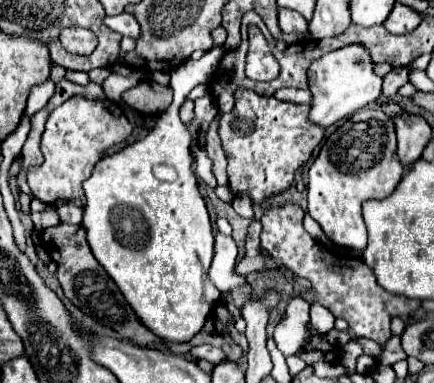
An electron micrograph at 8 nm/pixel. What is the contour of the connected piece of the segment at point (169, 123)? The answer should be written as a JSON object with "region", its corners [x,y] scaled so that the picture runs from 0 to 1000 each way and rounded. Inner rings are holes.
{"region":[[[491,120],[459,157],[431,151],[417,172],[394,188],[399,266],[362,308],[357,334],[311,376],[297,376],[260,407],[233,413],[214,454],[191,475],[200,533],[191,543],[191,590],[200,601],[200,632],[214,653],[224,684],[247,705],[247,715],[270,736],[288,783],[302,794],[311,820],[380,893],[431,893],[463,856],[509,762],[486,742],[477,705],[491,679],[491,595],[477,554],[477,533],[459,501],[459,475],[445,449],[449,413],[435,392],[435,345],[412,305],[412,282],[431,245],[459,225],[482,219],[500,162],[518,141],[514,120]]]}

